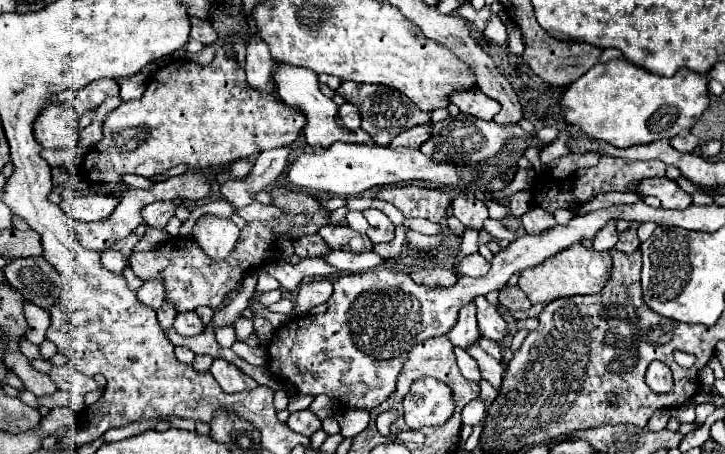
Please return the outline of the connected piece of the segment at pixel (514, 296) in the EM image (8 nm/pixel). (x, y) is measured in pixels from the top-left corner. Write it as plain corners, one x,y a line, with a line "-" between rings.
513,286
513,288
501,288
499,290
499,304
505,306
511,314
517,312
517,310
529,310
531,308
531,302
525,294
519,292
519,286

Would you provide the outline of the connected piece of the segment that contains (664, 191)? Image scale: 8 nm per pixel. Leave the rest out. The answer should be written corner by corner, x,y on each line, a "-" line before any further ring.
649,178
643,180
637,188
637,192
641,196
657,196
661,200
661,208
667,210
683,210
687,206
691,206
691,196
687,192
683,192
673,180
669,178

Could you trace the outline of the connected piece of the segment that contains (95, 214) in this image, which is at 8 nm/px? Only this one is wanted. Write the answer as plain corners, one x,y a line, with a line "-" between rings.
63,190
61,196
63,196
61,210
65,210
67,216
77,218
81,222
103,220
111,216
115,206
119,204
117,198
103,194
77,194
73,190

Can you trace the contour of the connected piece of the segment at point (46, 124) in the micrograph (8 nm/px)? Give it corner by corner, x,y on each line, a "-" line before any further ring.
51,103
37,116
33,132
43,148
75,148
79,140
79,115

